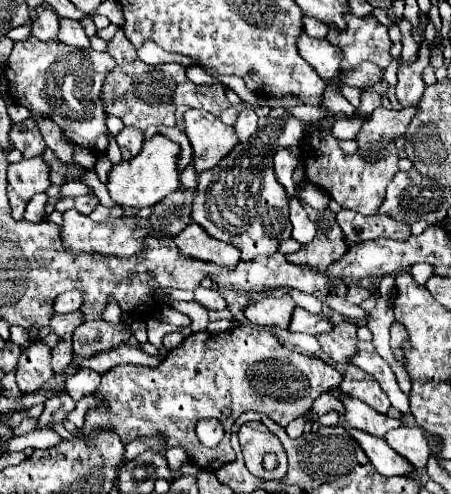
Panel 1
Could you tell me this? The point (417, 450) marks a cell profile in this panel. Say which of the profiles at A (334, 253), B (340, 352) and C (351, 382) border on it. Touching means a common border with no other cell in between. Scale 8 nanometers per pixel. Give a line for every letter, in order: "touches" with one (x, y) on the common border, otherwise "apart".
A: apart
B: apart
C: apart

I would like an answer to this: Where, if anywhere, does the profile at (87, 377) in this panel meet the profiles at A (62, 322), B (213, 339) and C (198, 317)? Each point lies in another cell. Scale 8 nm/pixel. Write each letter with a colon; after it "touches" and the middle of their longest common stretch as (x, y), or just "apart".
A: apart
B: touches (98, 384)
C: apart

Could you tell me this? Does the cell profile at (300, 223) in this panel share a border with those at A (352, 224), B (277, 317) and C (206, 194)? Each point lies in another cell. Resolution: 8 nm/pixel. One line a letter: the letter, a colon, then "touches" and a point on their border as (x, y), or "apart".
A: apart
B: apart
C: touches (289, 217)

